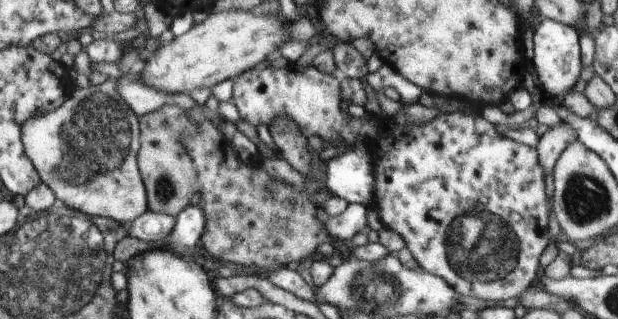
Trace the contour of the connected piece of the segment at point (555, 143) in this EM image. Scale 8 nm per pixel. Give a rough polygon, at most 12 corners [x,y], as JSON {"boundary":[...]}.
{"boundary":[[562,122],[548,128],[533,149],[542,173],[553,172],[561,152],[577,140]]}

